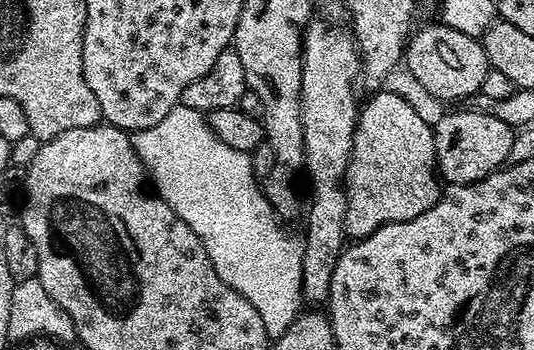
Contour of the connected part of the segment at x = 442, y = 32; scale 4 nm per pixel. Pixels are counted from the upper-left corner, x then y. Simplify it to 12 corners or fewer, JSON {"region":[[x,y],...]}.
{"region":[[441,22],[405,45],[412,78],[439,100],[466,101],[489,71],[476,37]]}

